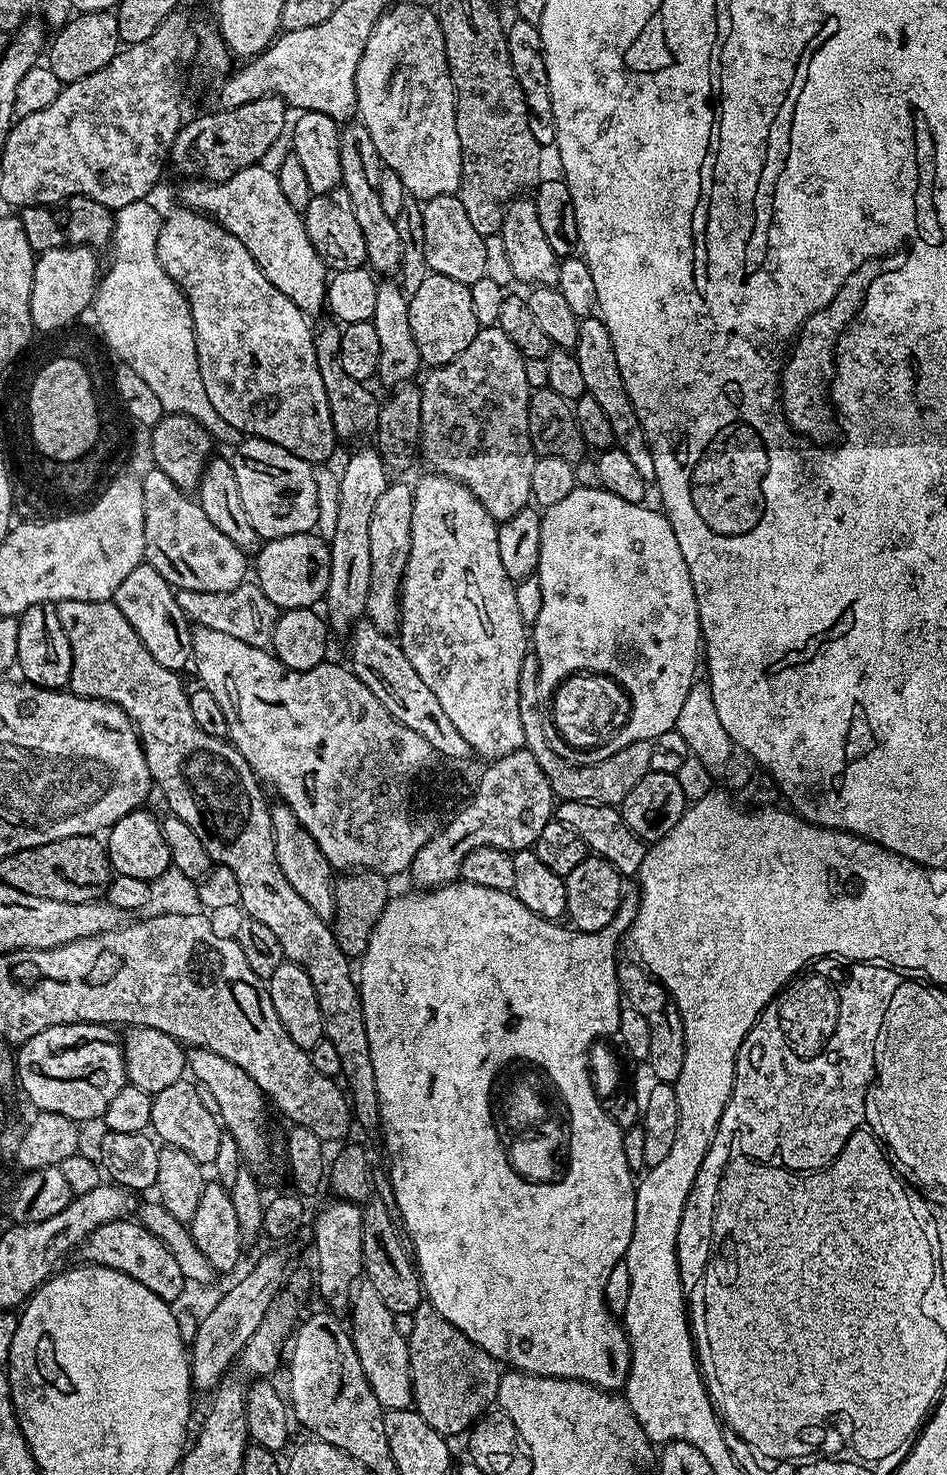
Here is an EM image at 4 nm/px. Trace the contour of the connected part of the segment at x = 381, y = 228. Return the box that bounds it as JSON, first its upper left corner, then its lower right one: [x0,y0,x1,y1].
[341,138,402,278]

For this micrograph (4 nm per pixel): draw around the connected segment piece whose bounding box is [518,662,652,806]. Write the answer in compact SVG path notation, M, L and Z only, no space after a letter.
M526 662L522 666L522 674L518 678L518 710L522 714L522 726L524 727L524 747L531 748L534 758L538 758L538 766L546 774L548 781L552 783L553 797L563 800L577 800L582 803L596 803L619 806L634 790L634 785L652 771L650 764L651 743L639 740L622 750L613 752L612 755L596 760L593 764L571 764L566 758L558 758L554 750L547 746L537 746L544 739L546 727L545 717L540 714L540 692L542 677L540 665L535 662Z

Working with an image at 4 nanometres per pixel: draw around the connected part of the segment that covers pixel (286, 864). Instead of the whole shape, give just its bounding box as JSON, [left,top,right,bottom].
[271,802,334,921]

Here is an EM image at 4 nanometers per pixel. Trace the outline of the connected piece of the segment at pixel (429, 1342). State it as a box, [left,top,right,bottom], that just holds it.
[407,1302,502,1438]

